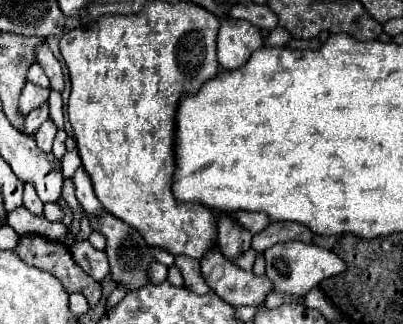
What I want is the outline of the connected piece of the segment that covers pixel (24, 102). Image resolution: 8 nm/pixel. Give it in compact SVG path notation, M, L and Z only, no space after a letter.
M31 82L25 84L23 88L23 94L19 98L19 112L21 114L29 114L31 110L43 106L49 98L49 90L47 88L41 88L41 86L35 86Z

